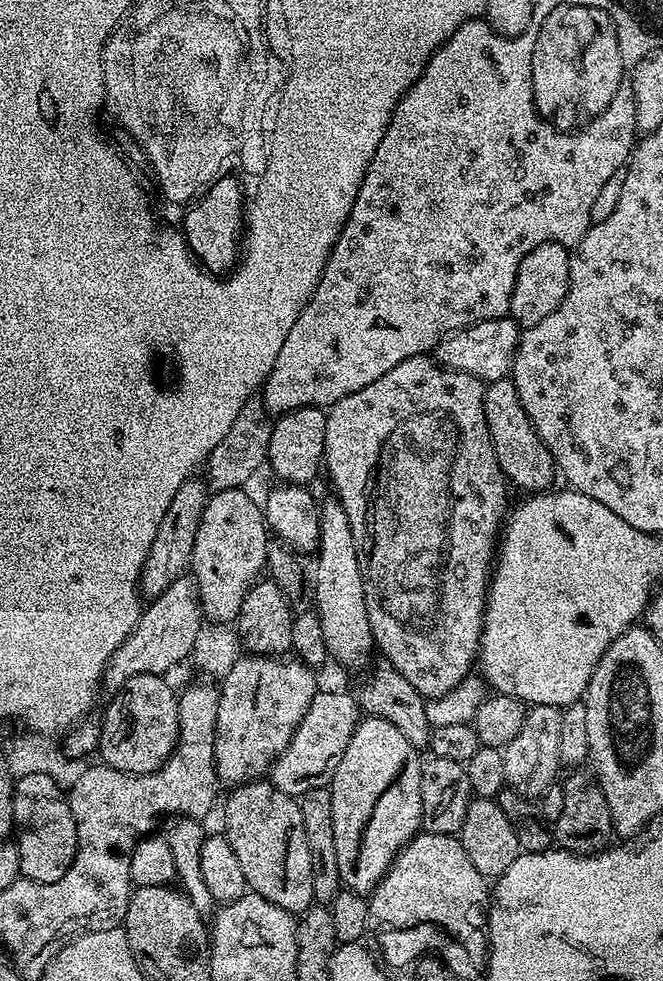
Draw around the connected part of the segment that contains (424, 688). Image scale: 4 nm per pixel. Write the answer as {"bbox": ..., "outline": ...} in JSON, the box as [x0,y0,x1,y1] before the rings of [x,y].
{"bbox":[323,354,510,698],"outline":[[[421,354],[414,358],[406,358],[406,362],[398,362],[394,370],[386,370],[378,382],[370,382],[370,386],[362,386],[354,394],[342,398],[337,404],[327,409],[326,442],[324,443],[323,467],[326,476],[332,479],[335,499],[346,510],[346,518],[350,518],[350,526],[354,534],[354,542],[360,559],[360,569],[364,579],[366,594],[366,610],[372,627],[372,639],[375,647],[384,654],[387,663],[418,694],[425,698],[435,698],[442,694],[450,694],[463,682],[465,676],[473,671],[478,660],[480,647],[480,631],[484,629],[484,606],[488,598],[490,569],[494,564],[494,553],[498,548],[498,533],[510,511],[508,504],[509,485],[504,472],[498,466],[498,458],[494,454],[494,442],[490,438],[490,430],[486,426],[484,413],[485,381],[472,373],[459,372],[456,369],[441,367],[431,355]]]}

